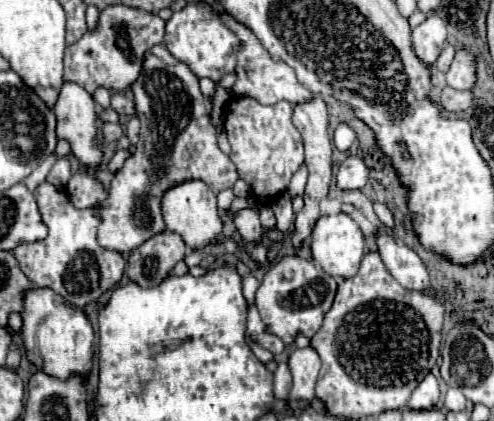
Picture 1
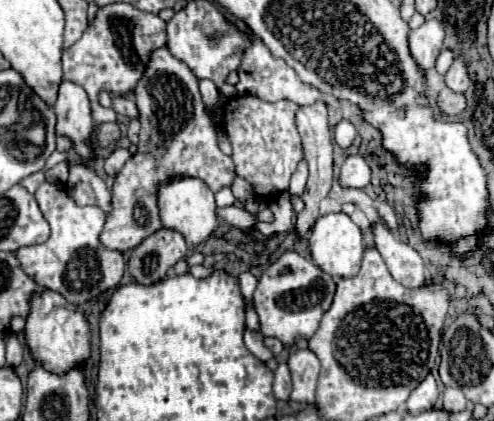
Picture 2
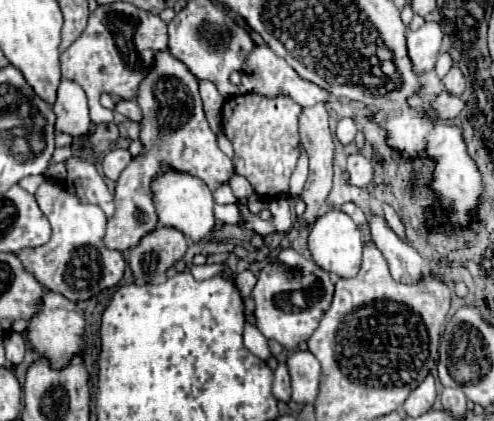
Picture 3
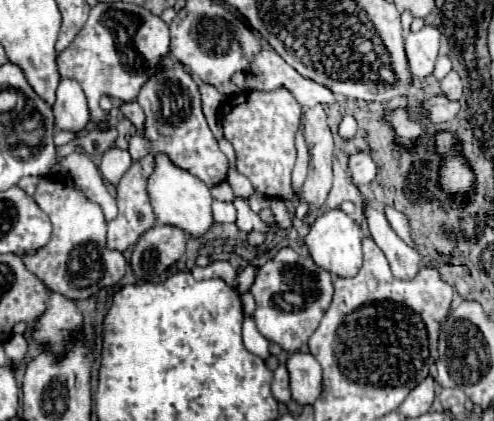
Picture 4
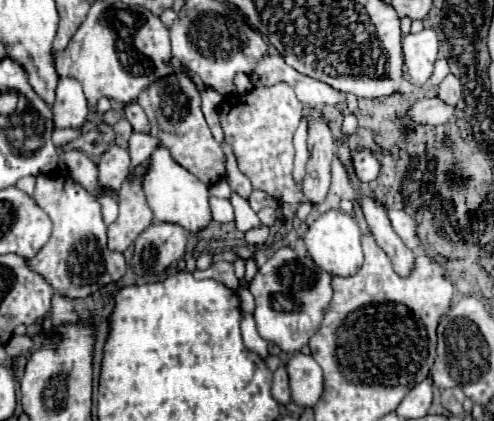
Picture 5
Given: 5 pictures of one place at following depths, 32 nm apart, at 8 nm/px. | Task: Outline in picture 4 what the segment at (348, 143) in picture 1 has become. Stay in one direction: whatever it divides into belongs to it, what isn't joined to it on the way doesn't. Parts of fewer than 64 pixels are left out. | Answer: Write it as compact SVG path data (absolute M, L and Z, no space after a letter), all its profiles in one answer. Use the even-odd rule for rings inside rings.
M352 116L342 118L342 122L338 126L338 134L342 140L352 140L356 136L356 120Z

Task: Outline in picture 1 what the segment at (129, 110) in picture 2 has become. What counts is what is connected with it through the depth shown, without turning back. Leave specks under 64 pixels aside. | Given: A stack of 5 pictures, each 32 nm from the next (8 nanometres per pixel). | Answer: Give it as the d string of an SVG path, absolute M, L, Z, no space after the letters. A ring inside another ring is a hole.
M116 92L112 94L112 104L110 104L112 110L116 110L120 116L134 116L134 102L130 98L126 98L122 92Z

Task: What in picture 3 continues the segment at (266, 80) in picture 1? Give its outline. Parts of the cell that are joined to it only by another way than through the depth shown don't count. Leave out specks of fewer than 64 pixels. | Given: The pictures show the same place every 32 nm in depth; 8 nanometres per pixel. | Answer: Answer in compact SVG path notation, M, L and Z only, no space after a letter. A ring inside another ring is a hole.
M256 44L254 50L246 56L246 60L242 64L242 82L238 88L240 88L240 94L252 92L252 94L268 96L268 98L290 96L300 106L312 106L316 102L324 102L328 98L328 92L324 92L322 88L316 88L316 84L308 84L306 80L300 80L296 70L292 66L288 66L280 56L276 56L266 44Z

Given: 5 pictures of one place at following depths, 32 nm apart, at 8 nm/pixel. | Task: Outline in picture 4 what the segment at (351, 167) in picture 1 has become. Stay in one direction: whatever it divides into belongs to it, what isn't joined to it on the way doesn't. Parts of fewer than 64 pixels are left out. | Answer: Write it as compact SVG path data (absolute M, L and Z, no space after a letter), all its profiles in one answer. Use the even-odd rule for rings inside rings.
M358 152L348 158L348 170L352 176L352 182L356 186L366 186L376 178L376 164L372 164L372 158L366 152Z

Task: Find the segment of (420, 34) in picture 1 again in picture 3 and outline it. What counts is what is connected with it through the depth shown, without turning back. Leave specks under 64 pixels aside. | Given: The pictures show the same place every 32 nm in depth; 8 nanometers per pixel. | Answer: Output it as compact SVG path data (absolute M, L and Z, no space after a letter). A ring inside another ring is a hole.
M426 22L416 32L408 32L408 54L412 58L412 64L420 76L426 70L432 70L440 52L442 44L442 28L438 22Z

